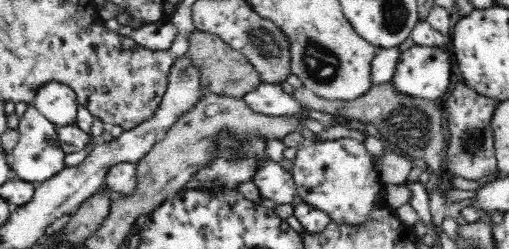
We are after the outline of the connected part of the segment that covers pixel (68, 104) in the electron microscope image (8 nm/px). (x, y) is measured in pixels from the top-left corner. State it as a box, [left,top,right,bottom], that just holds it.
[33,82,78,127]

